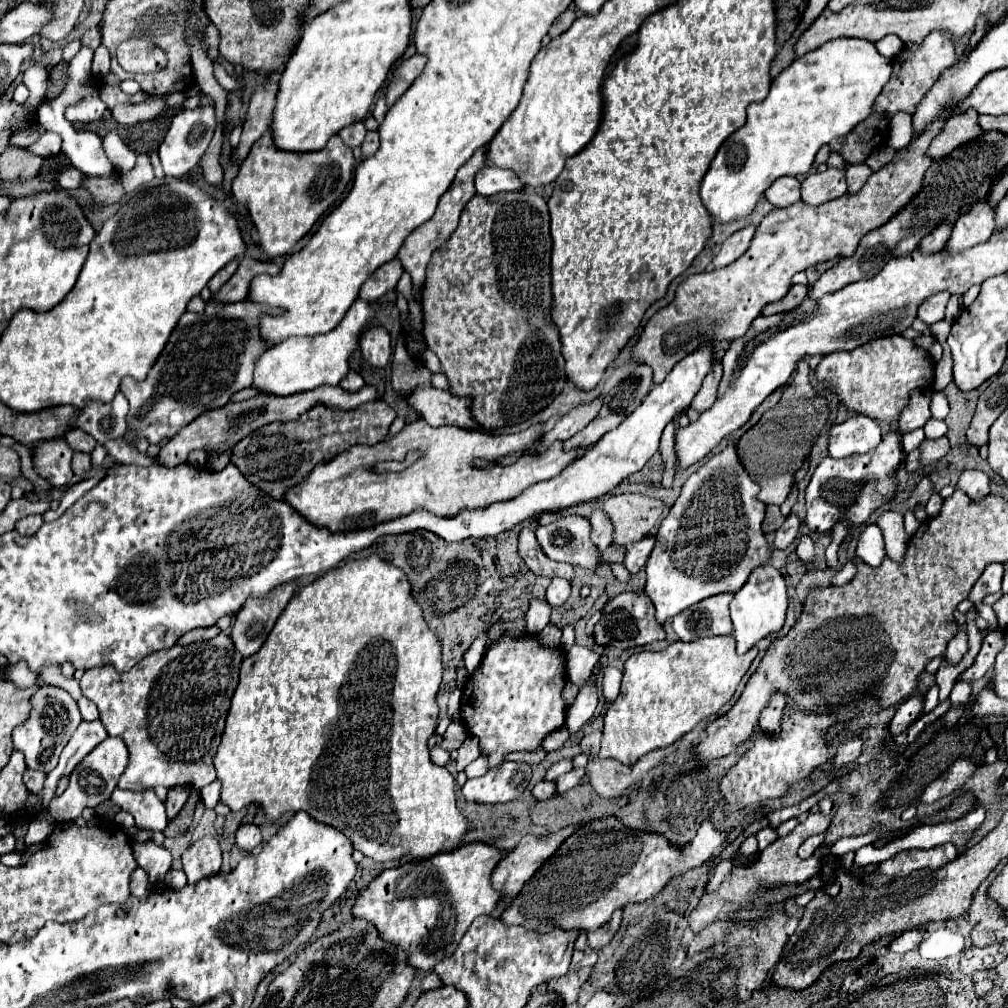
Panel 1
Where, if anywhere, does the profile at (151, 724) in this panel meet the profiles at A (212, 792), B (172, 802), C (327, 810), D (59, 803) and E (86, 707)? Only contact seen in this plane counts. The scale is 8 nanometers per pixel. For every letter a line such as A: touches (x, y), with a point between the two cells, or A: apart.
A: touches (207, 784)
B: touches (181, 785)
C: touches (225, 719)
D: touches (127, 755)
E: touches (93, 703)

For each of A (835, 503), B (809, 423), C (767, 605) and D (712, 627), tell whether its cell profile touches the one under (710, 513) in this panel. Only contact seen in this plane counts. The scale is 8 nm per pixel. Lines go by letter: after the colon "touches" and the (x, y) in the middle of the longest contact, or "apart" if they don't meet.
A: apart
B: touches (749, 476)
C: touches (748, 577)
D: touches (702, 600)

